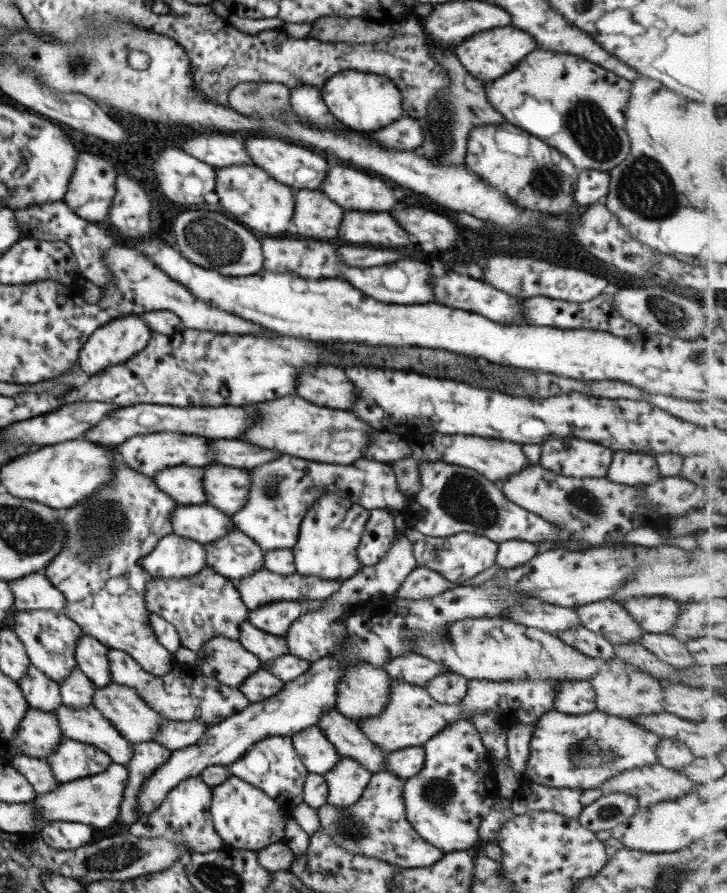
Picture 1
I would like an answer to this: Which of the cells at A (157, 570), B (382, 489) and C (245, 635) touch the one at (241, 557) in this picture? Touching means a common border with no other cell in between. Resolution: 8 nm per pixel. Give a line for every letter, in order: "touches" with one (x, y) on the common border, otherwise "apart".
A: touches (204, 556)
B: touches (249, 538)
C: apart

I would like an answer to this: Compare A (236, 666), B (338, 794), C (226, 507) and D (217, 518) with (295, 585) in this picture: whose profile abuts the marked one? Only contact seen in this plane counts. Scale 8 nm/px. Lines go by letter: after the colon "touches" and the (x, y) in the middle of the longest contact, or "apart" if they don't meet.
A: apart
B: apart
C: apart
D: apart

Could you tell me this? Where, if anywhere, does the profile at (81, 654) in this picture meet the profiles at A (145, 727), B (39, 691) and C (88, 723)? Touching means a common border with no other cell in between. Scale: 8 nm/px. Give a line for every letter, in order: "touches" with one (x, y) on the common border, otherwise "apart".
A: touches (102, 686)
B: apart
C: apart

